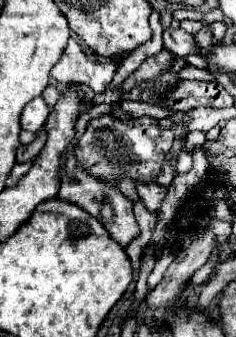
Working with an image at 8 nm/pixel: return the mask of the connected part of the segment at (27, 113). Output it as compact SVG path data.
M41 97L33 99L31 103L25 105L25 109L21 113L21 127L23 127L23 131L37 133L45 125L47 115L49 115L49 109L47 109L45 101Z

